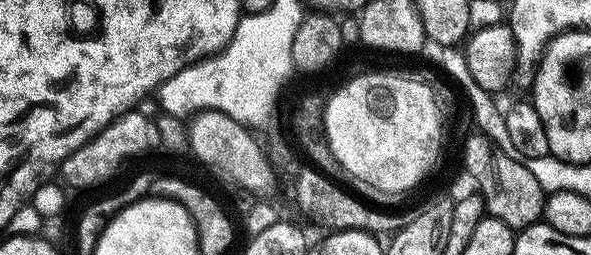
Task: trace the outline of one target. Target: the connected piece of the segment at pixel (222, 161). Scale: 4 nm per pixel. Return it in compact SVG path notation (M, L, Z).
M198 110L187 122L188 149L193 149L194 156L203 165L226 174L235 185L245 190L265 190L275 182L275 175L266 151L253 139L253 134L250 127L231 120L231 116L218 110Z

